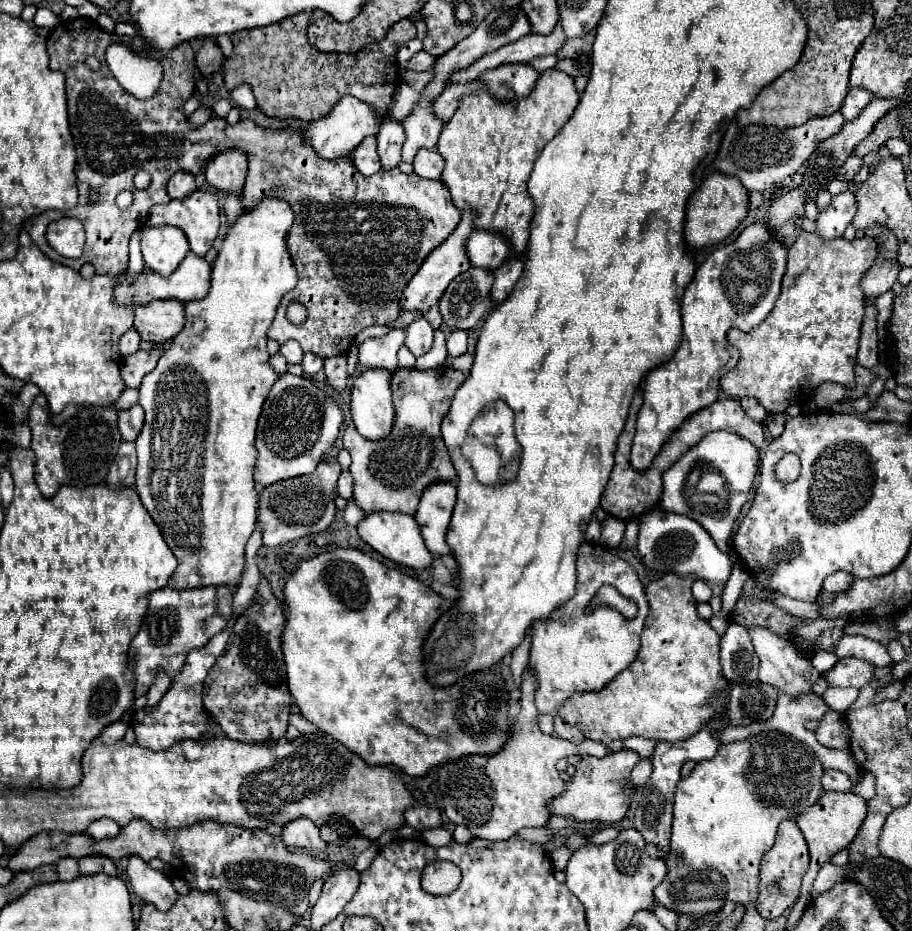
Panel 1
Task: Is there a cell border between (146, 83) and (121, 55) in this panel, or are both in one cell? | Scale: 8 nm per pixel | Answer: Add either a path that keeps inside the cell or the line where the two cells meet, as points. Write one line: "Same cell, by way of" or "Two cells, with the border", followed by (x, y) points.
Same cell, by way of (132, 66)

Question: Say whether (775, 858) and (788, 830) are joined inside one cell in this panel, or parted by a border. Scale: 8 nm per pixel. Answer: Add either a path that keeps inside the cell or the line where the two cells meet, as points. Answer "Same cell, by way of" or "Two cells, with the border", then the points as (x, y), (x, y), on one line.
Same cell, by way of (774, 857)

